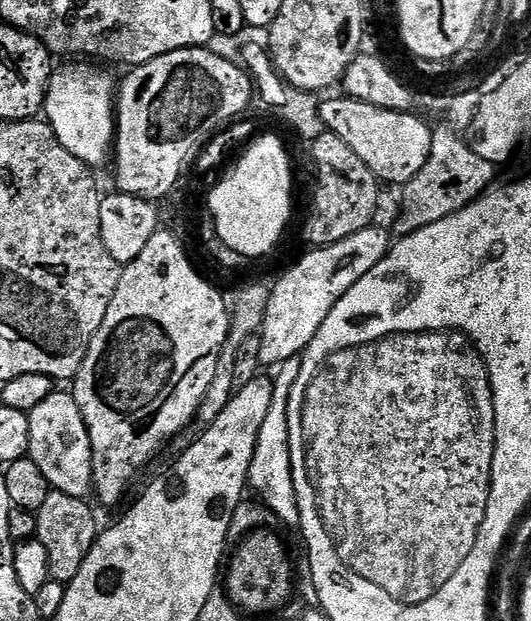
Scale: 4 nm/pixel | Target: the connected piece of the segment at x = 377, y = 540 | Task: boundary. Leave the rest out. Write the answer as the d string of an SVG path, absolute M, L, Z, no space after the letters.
M441 325L439 329L394 329L394 333L382 333L381 339L376 339L367 345L357 345L355 349L345 349L336 355L332 355L324 363L324 367L310 379L310 386L306 388L304 395L304 415L302 416L302 426L304 427L304 439L306 440L306 462L310 468L313 480L316 482L318 491L318 510L322 516L324 527L332 535L334 546L338 548L338 554L344 565L347 565L351 573L360 575L360 579L368 579L368 583L376 583L380 591L388 591L392 599L396 599L402 605L422 605L432 595L464 567L464 562L468 560L468 554L476 548L476 543L480 539L480 526L484 523L484 515L490 513L490 497L494 497L494 461L498 461L498 389L493 383L494 372L491 369L490 357L482 353L482 345L478 345L478 340L474 338L474 333L466 333L465 327L459 325Z

